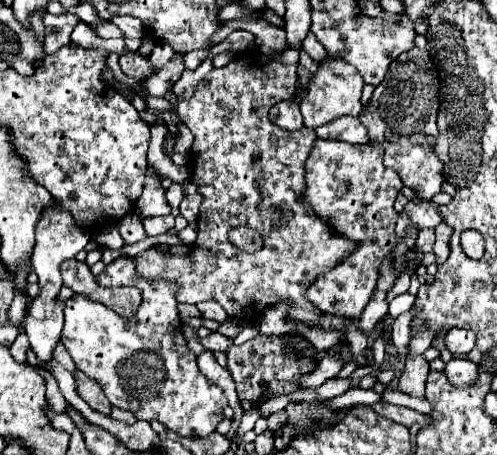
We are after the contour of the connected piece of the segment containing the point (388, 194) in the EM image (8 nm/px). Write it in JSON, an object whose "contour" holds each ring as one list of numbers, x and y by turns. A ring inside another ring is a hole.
{"contour":[[317,140,307,160,307,194,309,204,319,218,355,242,353,256,345,258,325,276,321,276,309,290,307,300,329,314,341,314,357,320,375,292,377,268,383,256,395,252,397,272,405,270,405,254,415,246,417,230,405,238,395,236,395,196,403,188,395,170,383,166,383,148,379,144,349,144,341,140]]}

